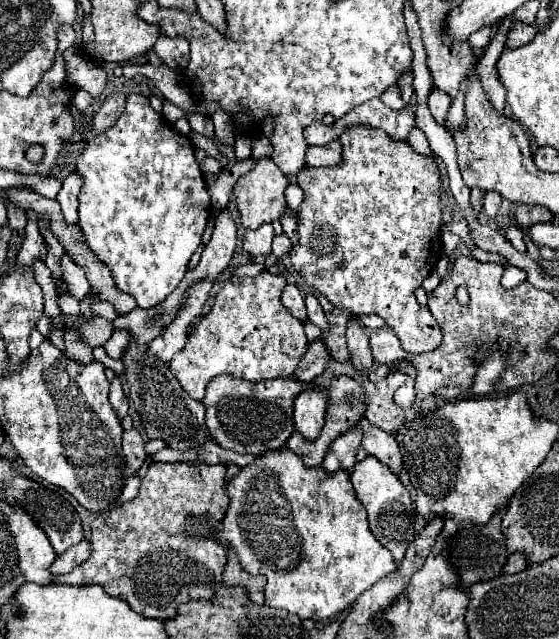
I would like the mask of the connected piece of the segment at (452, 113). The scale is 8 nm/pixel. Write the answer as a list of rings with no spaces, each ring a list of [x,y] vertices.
[[[458,93],[458,97],[452,101],[452,105],[448,109],[448,119],[446,119],[444,125],[454,125],[454,129],[462,127],[462,121],[464,121],[462,103],[464,103],[464,93]]]

